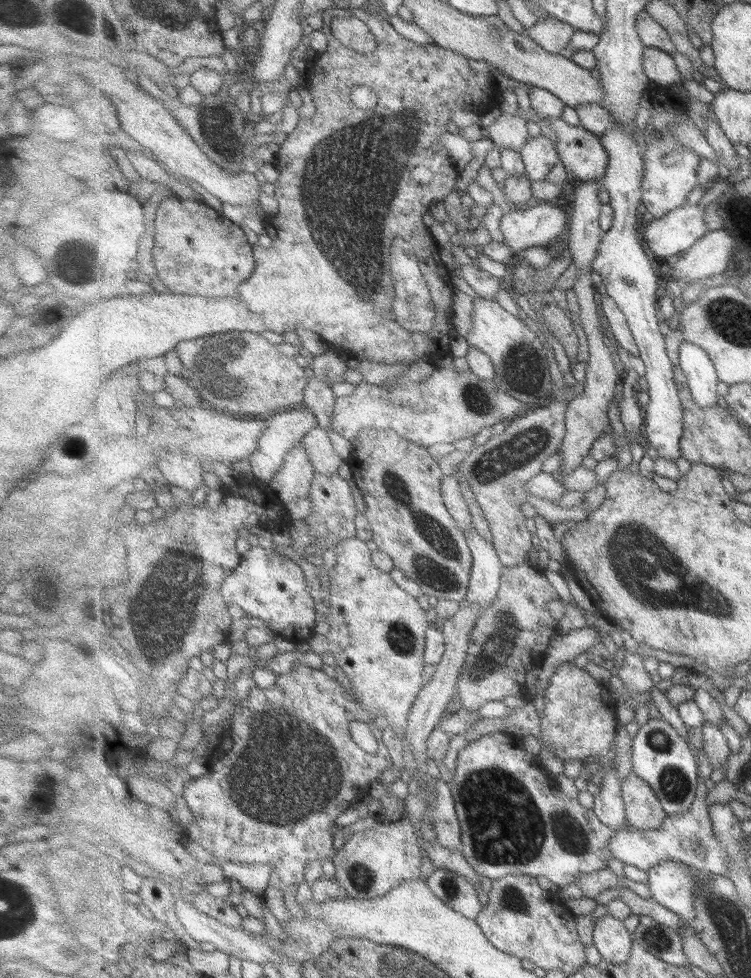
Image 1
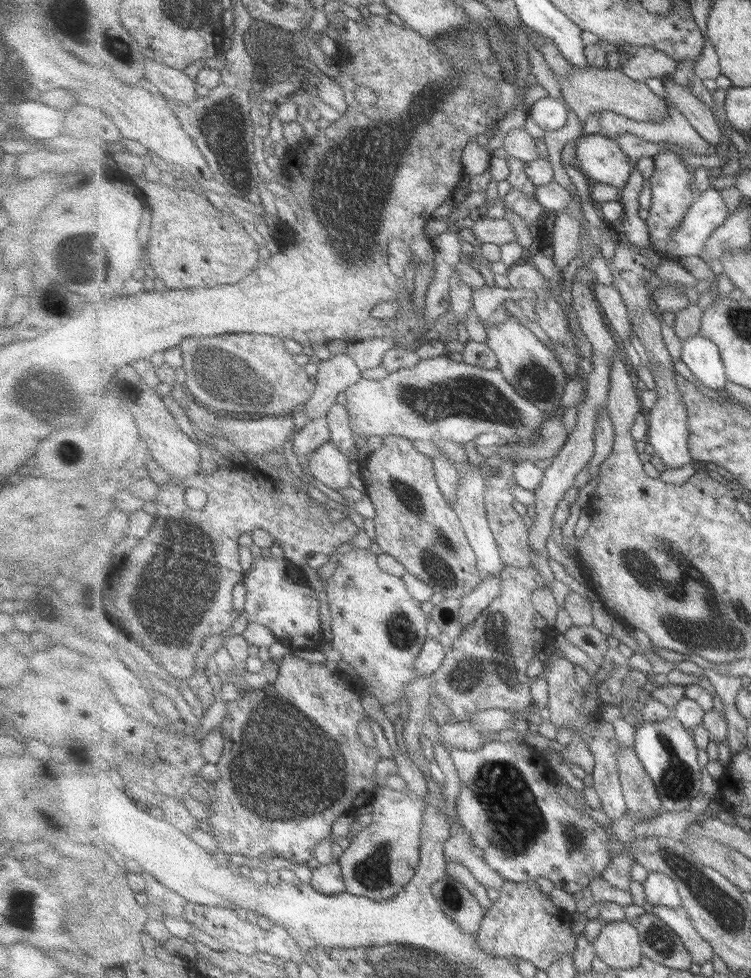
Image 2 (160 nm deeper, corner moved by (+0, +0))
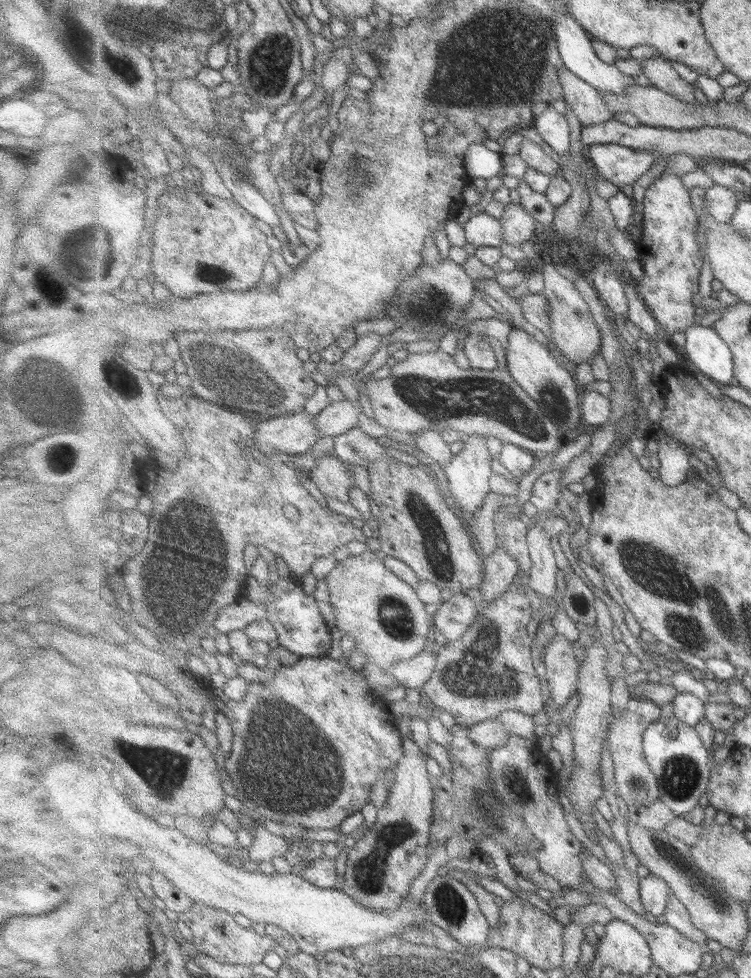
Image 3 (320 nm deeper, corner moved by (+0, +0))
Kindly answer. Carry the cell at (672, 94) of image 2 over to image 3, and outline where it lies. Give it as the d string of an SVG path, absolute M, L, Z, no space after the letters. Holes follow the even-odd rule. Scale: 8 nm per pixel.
M662 57L644 59L642 62L642 73L649 79L652 87L662 89L663 92L679 97L679 100L685 101L686 103L698 103L695 99L695 94L693 94L694 86L686 82L681 76L680 68L667 59L663 60Z

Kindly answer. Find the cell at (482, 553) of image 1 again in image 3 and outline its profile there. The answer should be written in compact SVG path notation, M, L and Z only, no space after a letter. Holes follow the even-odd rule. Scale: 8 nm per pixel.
M471 436L457 456L445 466L447 480L455 500L469 512L478 511L491 492L493 459L487 448L487 438Z

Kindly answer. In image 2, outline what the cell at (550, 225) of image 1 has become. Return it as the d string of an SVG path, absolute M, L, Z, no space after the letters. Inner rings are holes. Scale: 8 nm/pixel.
M481 216L476 223L470 224L470 227L480 243L503 246L517 240L514 225L504 216L501 218Z

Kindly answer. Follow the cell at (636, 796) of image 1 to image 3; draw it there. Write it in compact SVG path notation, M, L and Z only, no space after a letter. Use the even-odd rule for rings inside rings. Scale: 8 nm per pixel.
M649 699L628 700L622 715L613 715L608 732L608 750L614 762L614 774L617 797L623 799L628 806L651 805L660 800L660 788L657 776L647 764L644 750L644 734L646 730L661 717L661 707Z

